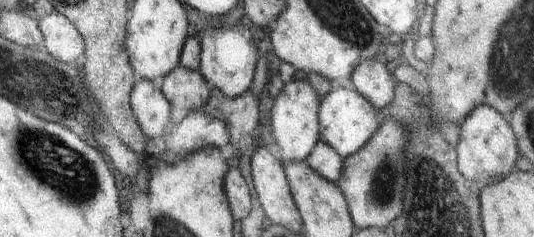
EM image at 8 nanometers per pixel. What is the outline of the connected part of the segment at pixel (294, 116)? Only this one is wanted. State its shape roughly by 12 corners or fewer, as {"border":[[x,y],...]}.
{"border":[[298,76],[273,101],[274,151],[306,160],[321,141],[320,97]]}

